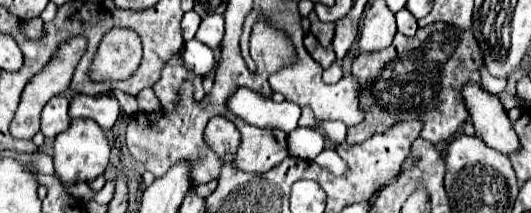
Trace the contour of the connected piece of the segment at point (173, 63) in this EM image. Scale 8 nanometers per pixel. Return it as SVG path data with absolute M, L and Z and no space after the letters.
M174 55L168 61L168 65L164 67L160 81L152 87L164 109L176 109L178 91L180 91L180 85L184 81L190 81L195 87L194 100L197 102L203 100L206 95L203 88L203 78L186 71L186 67L182 65L180 55Z

